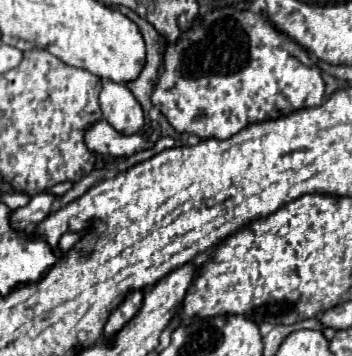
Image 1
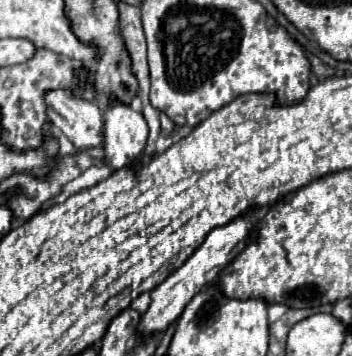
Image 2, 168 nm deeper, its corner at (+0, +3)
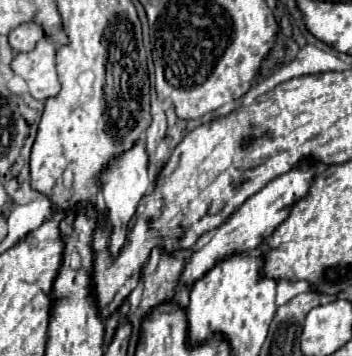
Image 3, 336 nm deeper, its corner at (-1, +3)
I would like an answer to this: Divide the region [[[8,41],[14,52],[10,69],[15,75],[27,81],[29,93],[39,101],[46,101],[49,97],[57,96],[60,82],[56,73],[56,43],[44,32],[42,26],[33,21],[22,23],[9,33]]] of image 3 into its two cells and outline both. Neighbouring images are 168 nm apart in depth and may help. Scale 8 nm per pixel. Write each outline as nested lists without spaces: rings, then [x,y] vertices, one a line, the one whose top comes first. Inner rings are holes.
[[[33,21],[22,23],[8,35],[10,48],[14,53],[29,52],[46,35],[41,25]]]
[[[44,35],[32,51],[14,53],[10,69],[27,81],[29,93],[39,101],[57,96],[60,82],[56,73],[56,43]]]

